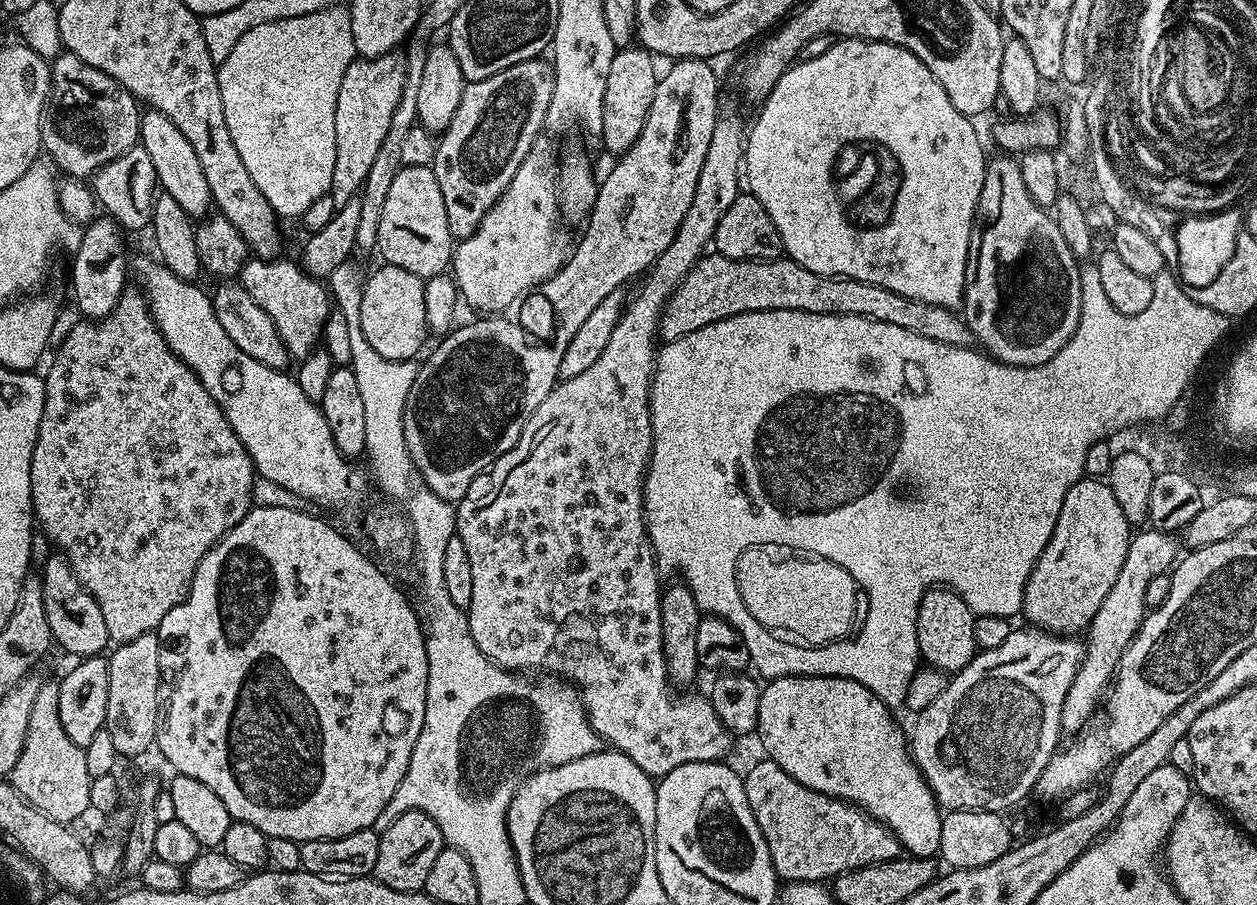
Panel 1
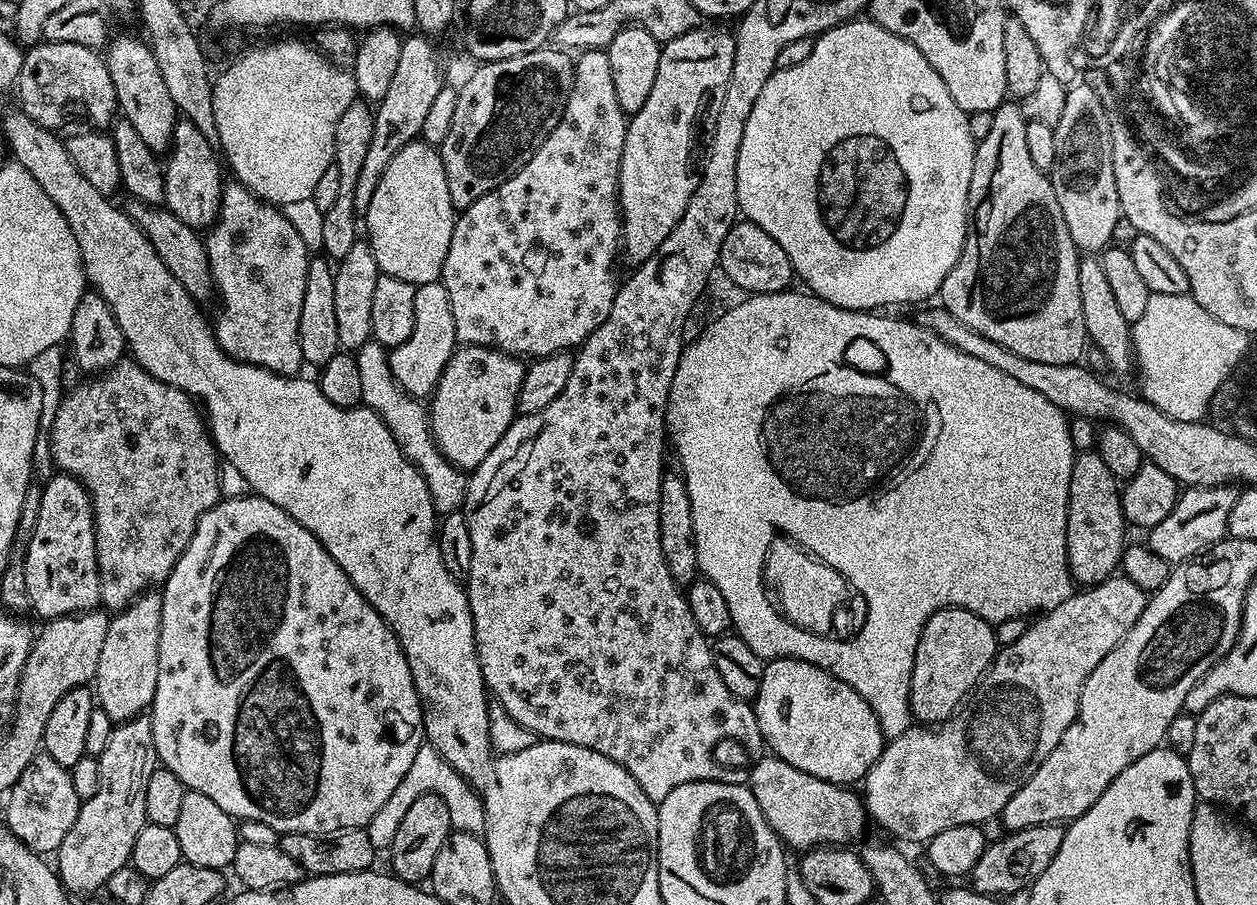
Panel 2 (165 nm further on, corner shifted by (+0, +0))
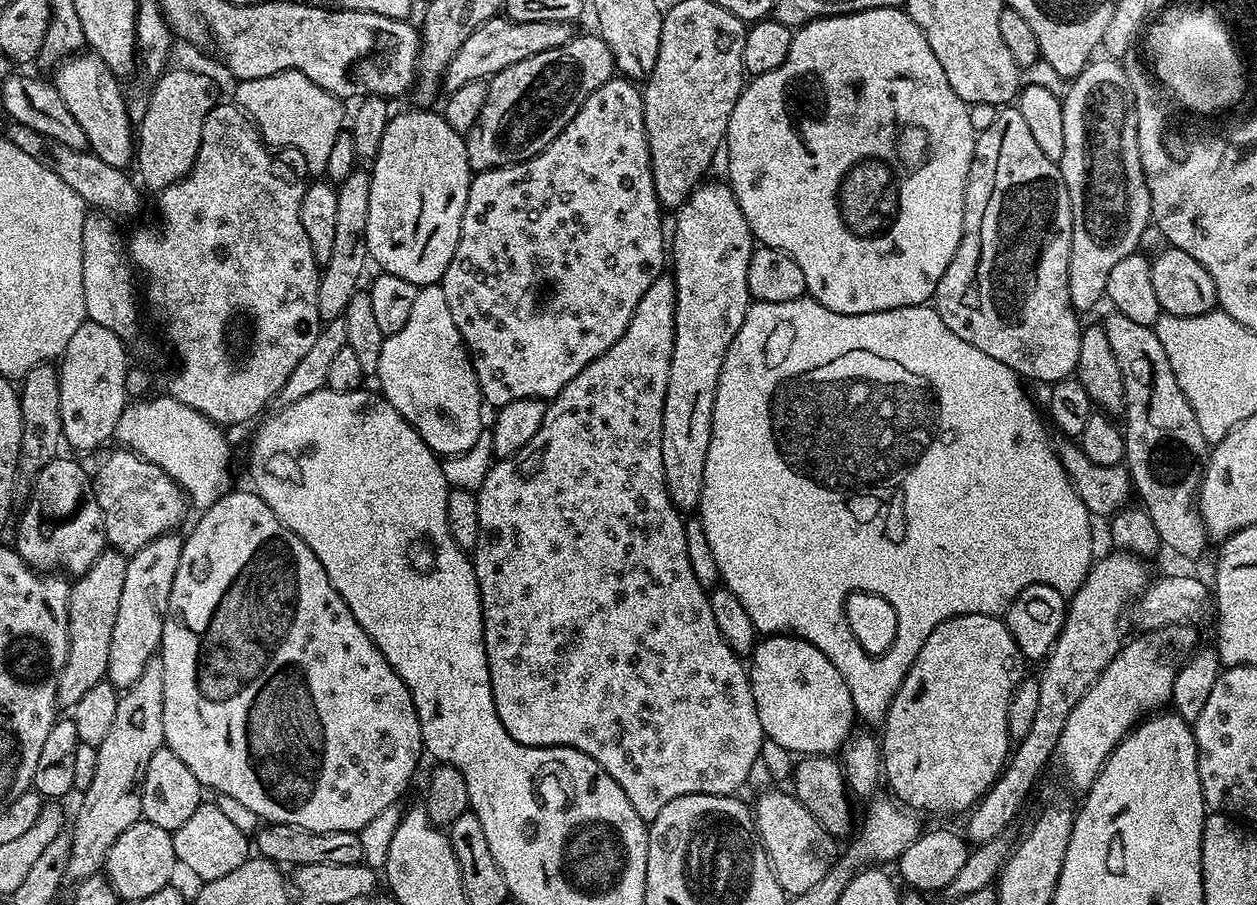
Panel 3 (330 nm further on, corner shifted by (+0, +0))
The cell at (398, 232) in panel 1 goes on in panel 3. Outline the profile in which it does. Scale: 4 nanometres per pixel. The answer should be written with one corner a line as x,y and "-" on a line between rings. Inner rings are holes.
416,110
420,112
400,112
389,119
382,134
381,145
375,159
370,164
370,218
366,218
366,242
369,257
389,276
406,278
406,282
423,286
426,284
440,284
446,274
446,266
450,266
450,258
454,258
454,250
458,246
458,238
462,230
462,214
466,210
466,198
470,190
470,182
474,175
470,162
466,158
464,136
450,130
450,122
444,120
443,115
436,110

